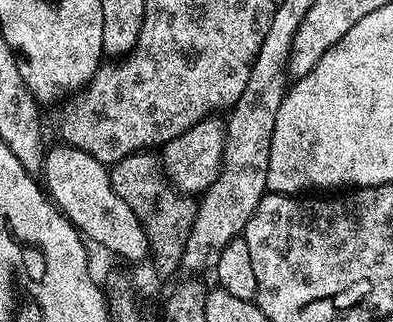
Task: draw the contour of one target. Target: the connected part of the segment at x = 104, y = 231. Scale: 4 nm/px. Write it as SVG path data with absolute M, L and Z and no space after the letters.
M71 146L49 147L44 159L42 176L45 176L47 193L64 217L71 222L85 241L97 244L124 260L136 260L148 251L148 239L140 219L114 194L110 171L98 158Z

